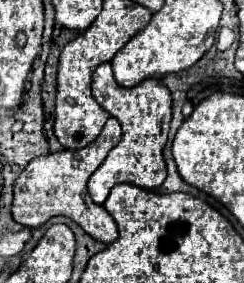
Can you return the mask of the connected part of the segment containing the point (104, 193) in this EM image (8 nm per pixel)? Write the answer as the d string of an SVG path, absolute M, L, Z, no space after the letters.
M106 62L106 64L100 64L96 68L96 72L94 72L94 76L92 76L92 96L96 98L98 104L102 104L120 122L124 134L122 134L122 140L118 142L118 146L114 146L110 150L110 154L106 156L102 166L90 176L90 180L88 180L90 198L96 204L104 204L104 200L110 194L110 190L120 182L128 182L128 184L140 186L140 188L146 188L146 190L154 190L154 188L162 186L162 182L166 178L166 164L164 164L164 158L162 158L162 148L164 148L164 144L168 140L168 126L170 126L170 118L172 118L170 90L158 78L148 78L148 80L140 82L134 88L122 88L122 86L116 84L116 80L112 76L112 66Z

